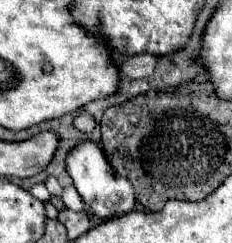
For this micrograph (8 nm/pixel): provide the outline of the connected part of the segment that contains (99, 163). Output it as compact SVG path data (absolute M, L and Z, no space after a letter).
M79 142L79 146L73 146L65 158L65 164L67 164L67 174L71 176L73 186L77 188L81 200L95 216L107 220L111 216L119 216L133 210L135 206L133 186L125 178L113 174L101 148L95 142Z

